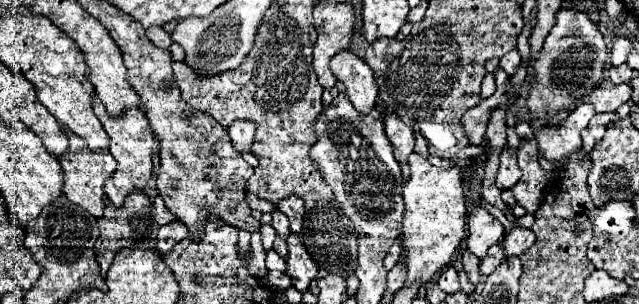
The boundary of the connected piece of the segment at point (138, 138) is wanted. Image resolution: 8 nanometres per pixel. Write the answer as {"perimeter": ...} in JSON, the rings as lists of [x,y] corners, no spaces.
{"perimeter":[[[95,98],[93,110],[95,110],[97,118],[101,120],[105,132],[107,132],[109,138],[111,138],[109,152],[111,152],[111,156],[117,160],[115,176],[105,182],[103,190],[105,190],[105,194],[107,194],[107,198],[113,202],[113,206],[119,208],[119,206],[123,206],[123,200],[125,200],[131,192],[141,192],[141,190],[145,190],[147,182],[151,180],[151,170],[153,170],[151,156],[153,156],[155,134],[151,132],[151,124],[149,124],[149,120],[143,116],[143,112],[141,112],[139,108],[129,108],[121,118],[111,118],[111,116],[107,114],[107,110],[103,108],[103,104]]]}

